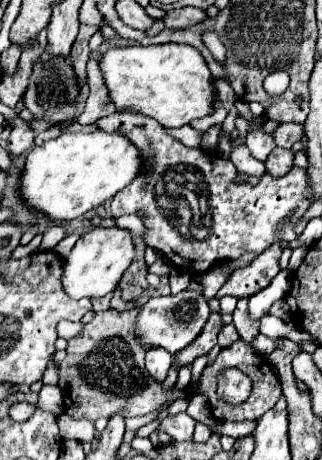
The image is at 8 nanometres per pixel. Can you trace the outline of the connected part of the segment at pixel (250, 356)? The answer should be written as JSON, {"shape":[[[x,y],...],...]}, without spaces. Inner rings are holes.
{"shape":[[[241,340],[233,342],[229,348],[221,350],[219,356],[217,356],[217,362],[209,368],[203,370],[203,376],[201,376],[201,392],[203,394],[209,394],[209,406],[211,406],[211,412],[217,420],[225,422],[225,420],[231,420],[231,422],[243,422],[243,420],[259,420],[267,410],[271,410],[275,406],[275,402],[279,400],[281,396],[281,382],[277,380],[277,374],[273,372],[273,368],[259,356],[253,352],[253,348]],[[227,368],[239,368],[241,372],[245,372],[251,382],[253,382],[253,390],[251,390],[251,396],[243,402],[243,404],[227,404],[223,402],[219,396],[217,396],[217,374],[227,370]]]}

